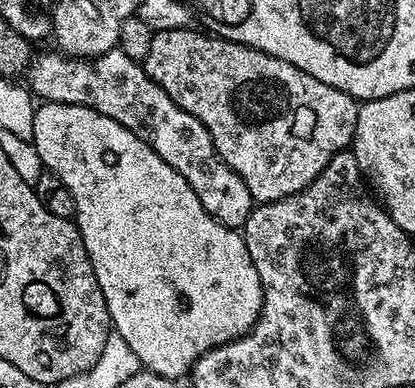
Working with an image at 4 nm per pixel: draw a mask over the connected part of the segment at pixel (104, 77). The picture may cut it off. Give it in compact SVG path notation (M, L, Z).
M121 48L110 49L100 57L90 59L68 57L58 51L36 52L25 70L25 84L44 102L90 107L101 115L109 115L109 119L117 119L121 127L133 131L133 135L157 151L157 155L161 155L161 159L193 187L193 195L197 195L201 207L205 207L210 217L225 227L242 230L257 204L249 195L249 187L245 187L241 175L217 155L213 139L209 131L205 131L201 119L193 119L189 111L177 107L160 85L153 83L142 64L131 59Z

